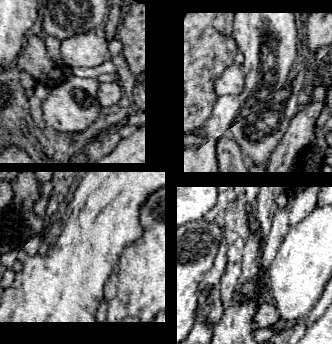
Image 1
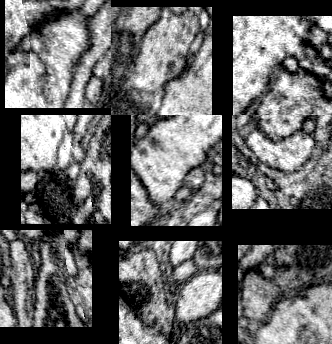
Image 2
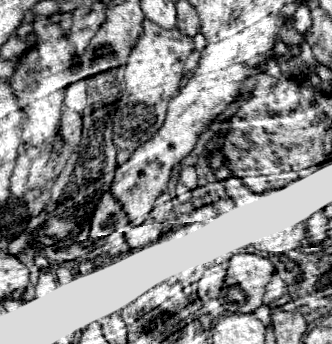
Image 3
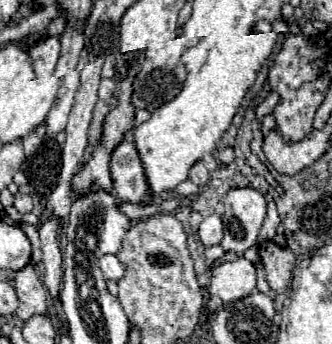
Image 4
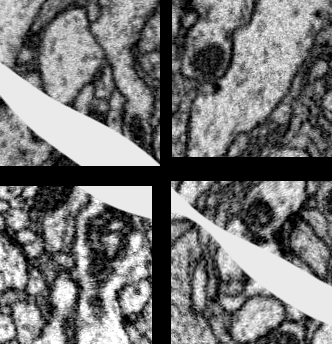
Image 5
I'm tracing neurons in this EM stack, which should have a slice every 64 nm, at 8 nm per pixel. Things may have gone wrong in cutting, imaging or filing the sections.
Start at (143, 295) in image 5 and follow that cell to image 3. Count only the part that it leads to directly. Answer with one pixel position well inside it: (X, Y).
(115, 333)

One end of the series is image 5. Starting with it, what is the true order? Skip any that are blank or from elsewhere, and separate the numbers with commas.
5, 1, 4, 2, 3

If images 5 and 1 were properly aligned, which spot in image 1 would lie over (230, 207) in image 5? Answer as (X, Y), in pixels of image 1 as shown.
(109, 115)

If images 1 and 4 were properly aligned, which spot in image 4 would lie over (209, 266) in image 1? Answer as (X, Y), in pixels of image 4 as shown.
(134, 70)

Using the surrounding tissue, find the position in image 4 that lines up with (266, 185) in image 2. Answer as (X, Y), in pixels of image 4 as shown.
(274, 196)

